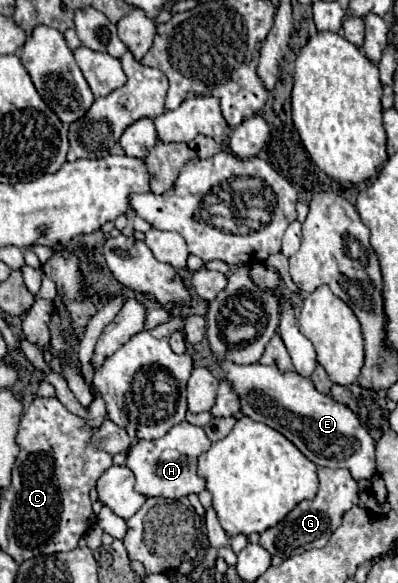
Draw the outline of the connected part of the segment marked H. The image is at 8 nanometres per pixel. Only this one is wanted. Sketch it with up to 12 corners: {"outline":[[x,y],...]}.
{"outline":[[186,420],[138,440],[124,466],[146,498],[200,494],[196,460],[210,448]]}

